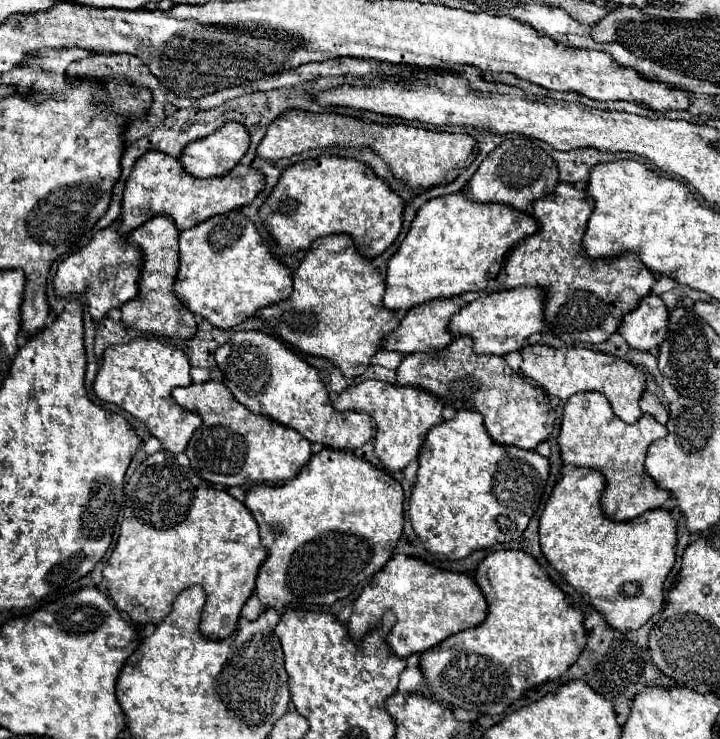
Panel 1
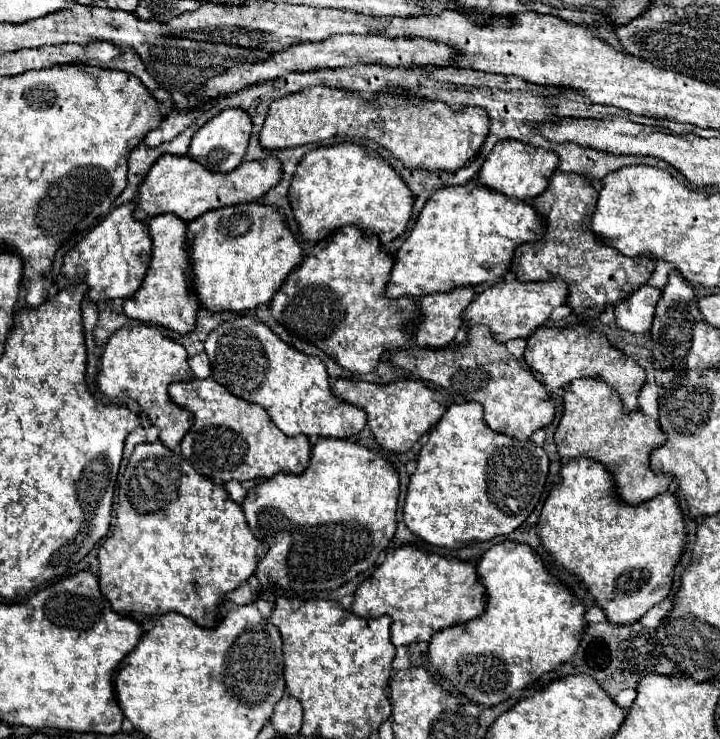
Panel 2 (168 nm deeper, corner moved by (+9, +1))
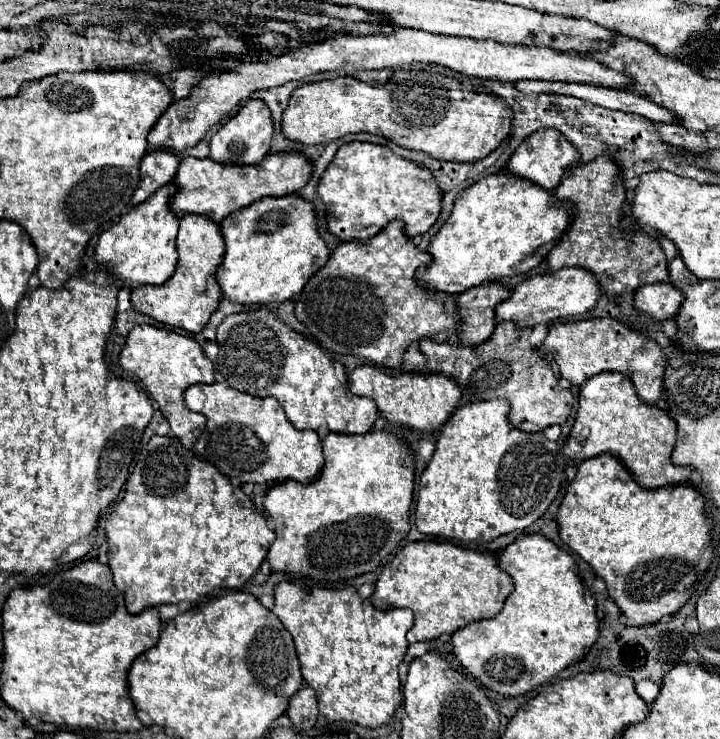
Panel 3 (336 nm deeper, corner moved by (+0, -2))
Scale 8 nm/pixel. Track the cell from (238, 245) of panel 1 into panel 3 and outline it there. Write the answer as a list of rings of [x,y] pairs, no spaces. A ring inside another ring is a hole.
[[[295,193],[265,197],[235,211],[221,221],[221,231],[227,251],[217,269],[219,287],[225,297],[243,305],[291,299],[327,263],[331,253],[319,237],[315,205]]]

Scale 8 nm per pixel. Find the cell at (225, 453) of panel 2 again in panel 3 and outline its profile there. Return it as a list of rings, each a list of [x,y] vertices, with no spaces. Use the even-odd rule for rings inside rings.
[[[223,381],[191,385],[185,393],[185,403],[191,411],[207,417],[207,425],[195,443],[195,453],[215,465],[225,477],[239,483],[281,483],[287,479],[311,483],[319,477],[323,451],[317,433],[295,429],[277,399],[245,395]]]

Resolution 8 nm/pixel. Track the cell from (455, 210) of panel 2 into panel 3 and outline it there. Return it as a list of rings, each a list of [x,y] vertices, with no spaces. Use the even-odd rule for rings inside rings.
[[[507,171],[487,175],[457,195],[453,213],[449,215],[447,223],[439,229],[439,233],[433,237],[429,245],[433,263],[429,267],[419,269],[417,277],[429,291],[459,295],[471,287],[481,285],[483,281],[501,281],[503,277],[515,277],[527,273],[547,257],[547,253],[565,233],[569,221],[571,221],[571,213],[567,205],[559,201],[553,191],[547,191]]]

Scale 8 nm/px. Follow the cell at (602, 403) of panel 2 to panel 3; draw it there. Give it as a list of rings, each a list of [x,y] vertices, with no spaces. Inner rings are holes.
[[[605,371],[591,377],[579,391],[579,409],[563,453],[571,459],[585,461],[601,453],[617,457],[645,489],[659,489],[665,485],[687,483],[693,473],[687,465],[675,465],[671,453],[677,441],[675,421],[659,407],[647,405],[637,397],[637,391],[627,375]]]

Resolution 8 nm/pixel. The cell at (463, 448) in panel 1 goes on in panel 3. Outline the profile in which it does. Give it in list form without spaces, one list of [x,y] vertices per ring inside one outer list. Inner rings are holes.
[[[505,399],[467,403],[449,417],[447,425],[443,425],[435,443],[435,453],[419,477],[421,487],[417,493],[415,523],[421,533],[465,543],[477,539],[493,541],[499,535],[523,531],[553,503],[565,469],[565,459],[559,451],[559,445],[549,441],[541,431],[525,433],[515,429],[507,419],[509,409],[509,401]]]

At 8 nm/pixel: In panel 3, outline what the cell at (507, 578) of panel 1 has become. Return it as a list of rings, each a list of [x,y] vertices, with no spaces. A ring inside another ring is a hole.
[[[533,533],[519,535],[505,547],[499,567],[515,583],[499,615],[469,623],[453,633],[457,661],[487,689],[507,697],[529,693],[547,683],[561,669],[585,655],[599,637],[595,599],[587,593],[577,575],[575,559],[551,539]]]

